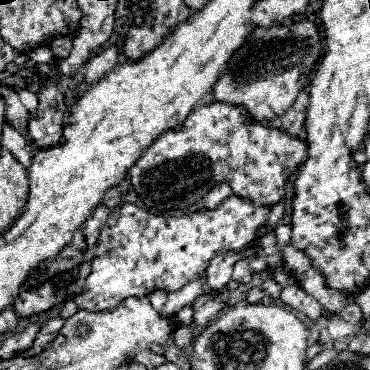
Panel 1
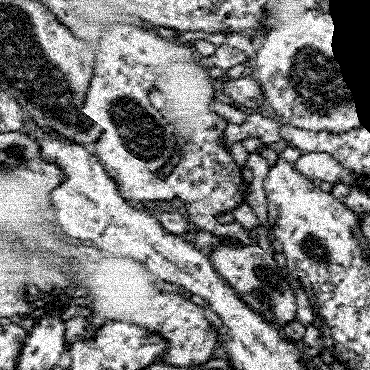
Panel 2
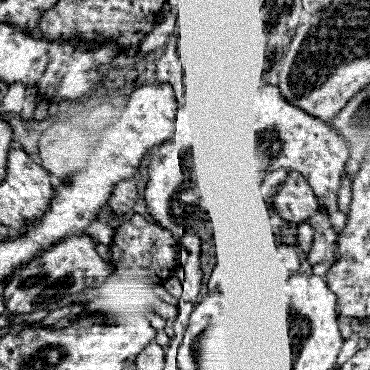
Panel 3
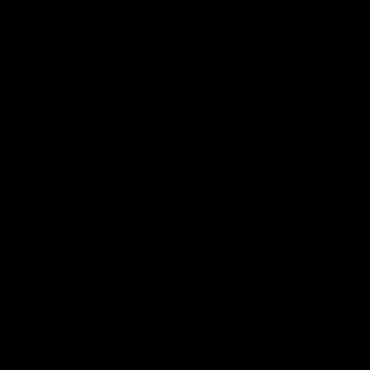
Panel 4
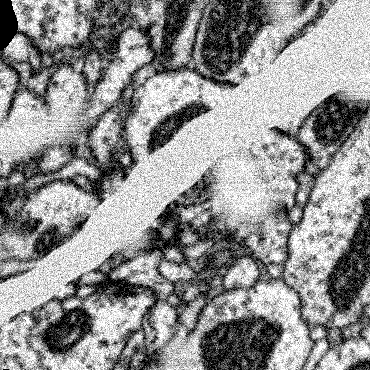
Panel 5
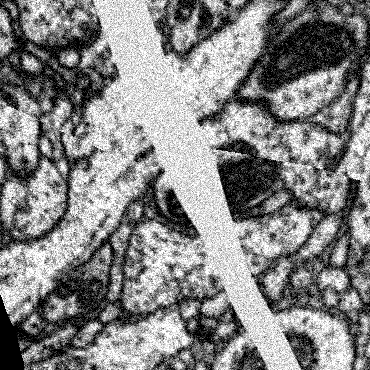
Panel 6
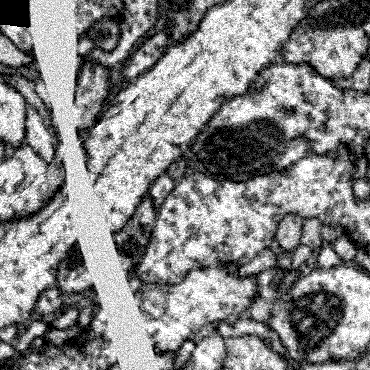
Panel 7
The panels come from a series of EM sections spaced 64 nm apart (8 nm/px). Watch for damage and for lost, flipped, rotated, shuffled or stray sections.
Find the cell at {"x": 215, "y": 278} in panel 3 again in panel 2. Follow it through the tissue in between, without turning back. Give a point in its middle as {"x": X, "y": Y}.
{"x": 245, "y": 90}

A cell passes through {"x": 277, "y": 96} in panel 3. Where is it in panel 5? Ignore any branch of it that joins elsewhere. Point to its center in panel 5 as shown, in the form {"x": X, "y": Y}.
{"x": 174, "y": 112}

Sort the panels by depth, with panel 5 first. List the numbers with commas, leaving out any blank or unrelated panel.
5, 3, 2, 6, 1, 7

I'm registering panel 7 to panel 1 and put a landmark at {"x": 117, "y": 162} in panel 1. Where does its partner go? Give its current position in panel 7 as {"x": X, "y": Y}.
{"x": 179, "y": 134}

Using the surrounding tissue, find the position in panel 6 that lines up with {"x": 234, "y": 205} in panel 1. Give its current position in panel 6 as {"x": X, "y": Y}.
{"x": 299, "y": 204}

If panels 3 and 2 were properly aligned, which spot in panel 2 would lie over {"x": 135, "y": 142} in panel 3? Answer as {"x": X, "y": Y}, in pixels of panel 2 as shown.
{"x": 119, "y": 220}

